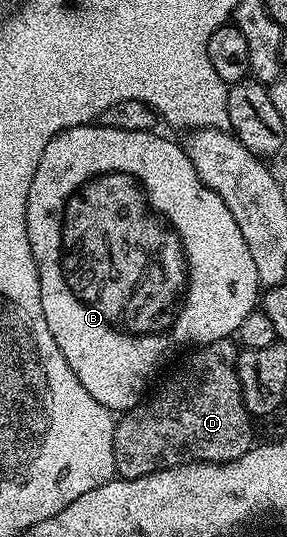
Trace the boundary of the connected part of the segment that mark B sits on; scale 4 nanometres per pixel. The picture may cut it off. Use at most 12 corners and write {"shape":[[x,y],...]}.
{"shape":[[95,122],[27,199],[41,310],[122,414],[261,285],[184,145]]}

